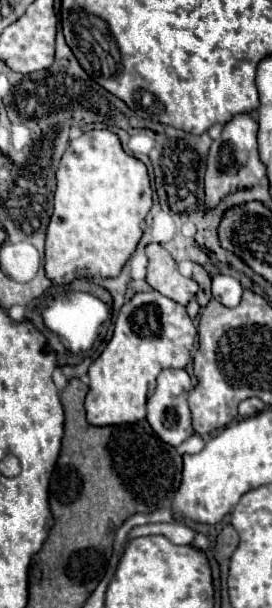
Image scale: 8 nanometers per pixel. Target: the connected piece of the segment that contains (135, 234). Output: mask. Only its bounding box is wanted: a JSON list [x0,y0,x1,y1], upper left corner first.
[45,131,149,285]

